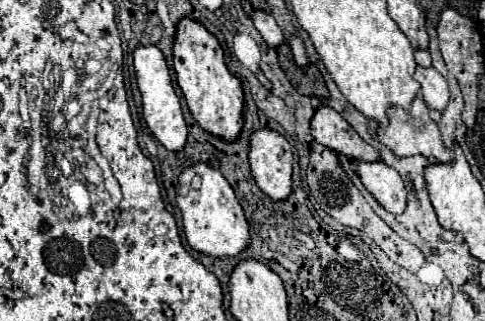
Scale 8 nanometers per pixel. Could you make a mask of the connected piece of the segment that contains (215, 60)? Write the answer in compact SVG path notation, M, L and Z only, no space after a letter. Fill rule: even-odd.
M182 18L178 24L174 42L174 70L194 120L212 136L218 136L226 142L234 142L244 126L242 82L236 76L232 76L230 70L226 68L224 52L216 36L212 36L196 20Z

